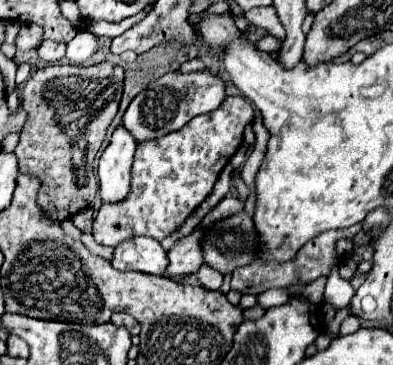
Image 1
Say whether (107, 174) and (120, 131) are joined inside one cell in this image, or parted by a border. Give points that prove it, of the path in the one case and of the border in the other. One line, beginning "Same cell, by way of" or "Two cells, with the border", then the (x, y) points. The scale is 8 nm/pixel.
Same cell, by way of (113, 153)

